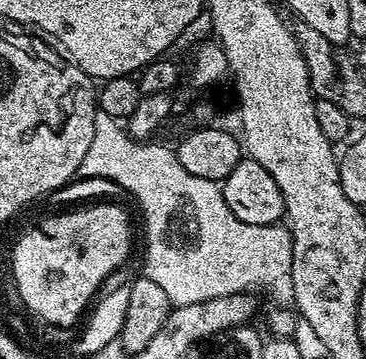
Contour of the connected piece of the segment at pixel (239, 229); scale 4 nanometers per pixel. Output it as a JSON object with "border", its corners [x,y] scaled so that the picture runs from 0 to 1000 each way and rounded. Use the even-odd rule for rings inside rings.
{"border":[[[265,304],[257,329],[257,384],[249,387],[238,423],[227,432],[227,446],[216,454],[216,476],[208,496],[224,499],[292,499],[325,515],[336,529],[358,538],[372,549],[383,582],[391,588],[391,610],[396,616],[396,666],[402,688],[396,694],[396,749],[393,769],[413,777],[413,788],[423,788],[432,799],[445,799],[448,816],[456,819],[464,852],[481,855],[508,850],[511,844],[555,844],[555,833],[587,833],[607,816],[653,816],[661,811],[705,811],[702,805],[779,805],[798,808],[795,788],[795,721],[801,719],[801,657],[776,624],[751,627],[689,627],[686,621],[664,621],[653,610],[642,610],[631,582],[620,577],[617,560],[604,540],[601,518],[577,501],[544,499],[538,487],[522,487],[516,476],[500,474],[500,460],[489,454],[484,423],[475,412],[451,404],[434,404],[426,393],[383,393],[350,376],[350,368],[331,351],[328,340],[309,323],[295,320],[292,309]]]}

